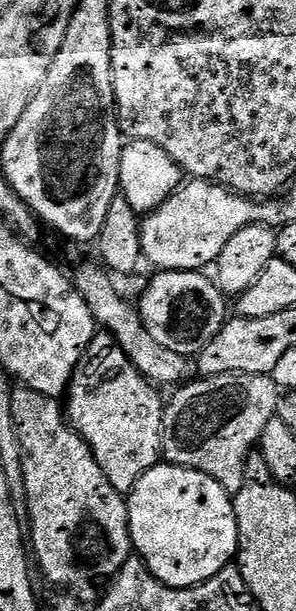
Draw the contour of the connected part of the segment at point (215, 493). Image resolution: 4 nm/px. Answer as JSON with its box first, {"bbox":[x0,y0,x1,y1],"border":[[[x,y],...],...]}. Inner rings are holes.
{"bbox":[128,462,237,588],"border":[[[158,462],[128,493],[133,552],[159,582],[190,588],[230,567],[237,555],[237,523],[231,494],[207,474],[178,464]]]}

